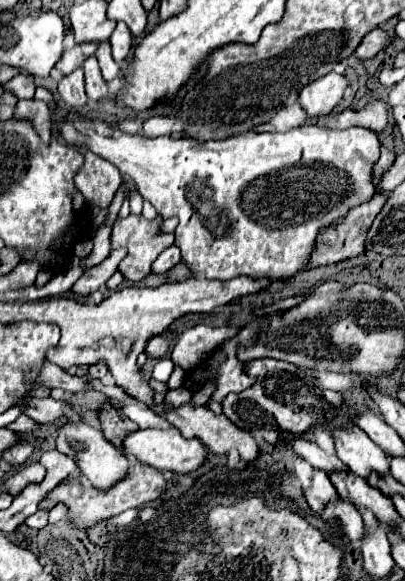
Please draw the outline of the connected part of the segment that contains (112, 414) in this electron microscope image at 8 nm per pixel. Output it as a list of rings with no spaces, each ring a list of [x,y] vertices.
[[[105,404],[101,408],[99,420],[101,420],[101,428],[105,432],[105,438],[119,450],[121,450],[121,440],[125,440],[125,436],[129,436],[129,432],[139,430],[139,426],[133,420],[123,416],[121,410],[113,408],[111,404]]]

